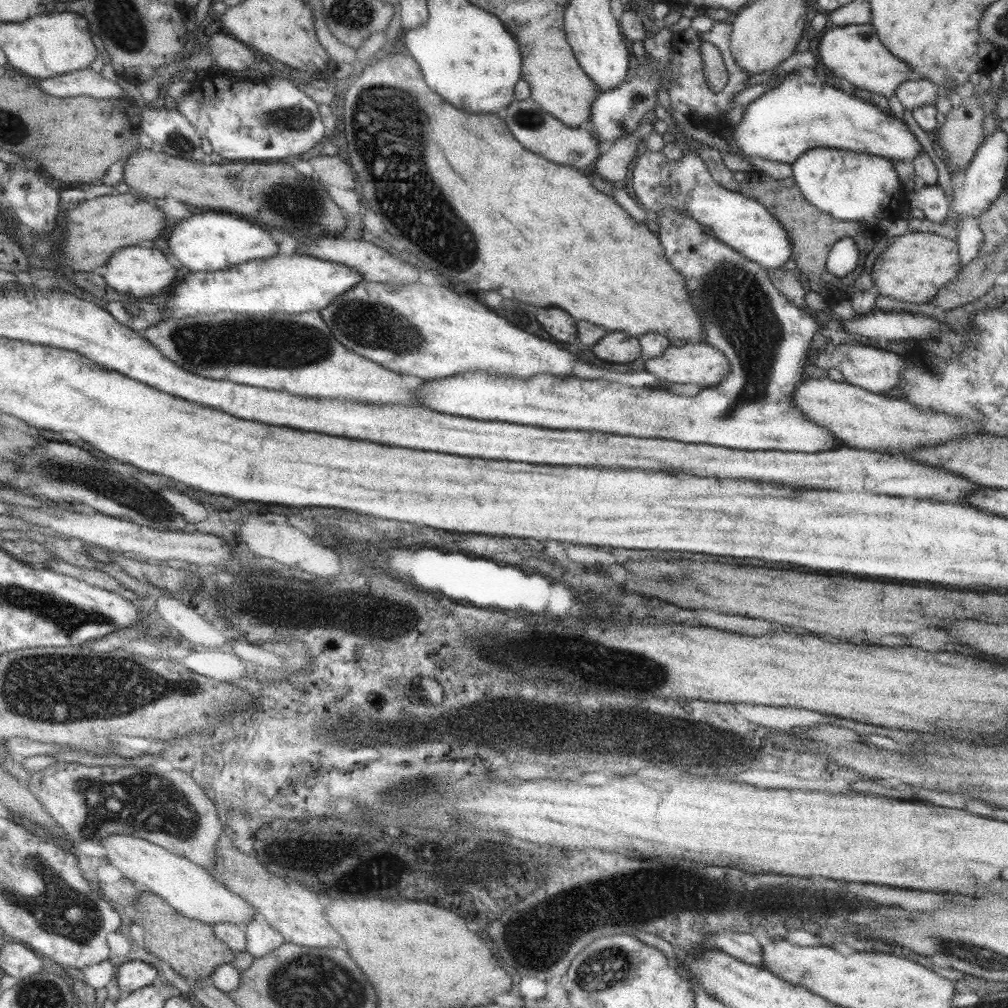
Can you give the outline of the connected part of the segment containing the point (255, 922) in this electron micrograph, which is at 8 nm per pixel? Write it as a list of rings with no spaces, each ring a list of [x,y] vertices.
[[[255,914],[249,922],[243,924],[242,929],[246,938],[245,951],[253,957],[260,957],[271,952],[284,941],[284,938],[259,914]]]

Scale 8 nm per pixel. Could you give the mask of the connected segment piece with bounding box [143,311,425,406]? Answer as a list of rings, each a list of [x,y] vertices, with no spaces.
[[[318,311],[303,312],[297,316],[272,314],[263,318],[261,322],[255,322],[255,318],[239,316],[236,313],[201,314],[157,322],[147,327],[143,334],[159,352],[197,376],[287,392],[300,397],[343,399],[374,405],[422,405],[416,400],[416,392],[425,386],[424,379],[415,388],[413,386],[408,388],[405,382],[401,381],[401,374],[387,370],[380,364],[347,350],[335,340]]]

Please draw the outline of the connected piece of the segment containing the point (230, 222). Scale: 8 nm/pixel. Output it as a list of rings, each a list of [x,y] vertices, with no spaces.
[[[205,210],[204,213],[190,213],[189,216],[185,219],[180,219],[179,222],[171,228],[170,236],[171,238],[167,240],[167,249],[191,272],[221,270],[234,264],[247,262],[247,260],[272,257],[282,249],[273,241],[263,226],[252,224],[232,213],[220,211]]]

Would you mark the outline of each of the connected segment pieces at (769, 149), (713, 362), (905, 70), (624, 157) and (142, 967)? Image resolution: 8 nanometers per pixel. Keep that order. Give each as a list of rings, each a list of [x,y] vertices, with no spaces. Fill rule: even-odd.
[[[813,67],[788,72],[774,88],[749,102],[741,120],[732,127],[725,141],[733,152],[789,165],[815,147],[866,152],[901,162],[913,160],[922,151],[905,122],[817,79]]]
[[[705,341],[687,342],[683,346],[671,346],[666,348],[661,356],[645,362],[645,370],[657,378],[669,384],[696,384],[701,387],[711,387],[719,384],[730,371],[730,364],[723,353]]]
[[[869,23],[832,27],[821,33],[819,37],[817,54],[819,54],[818,59],[821,60],[821,64],[833,76],[844,78],[861,90],[888,98],[894,94],[900,82],[909,78],[911,80],[921,78],[919,74],[912,71],[910,66],[901,62],[881,44],[874,27]]]
[[[647,118],[632,134],[613,141],[609,150],[595,160],[594,176],[610,182],[624,180],[630,160],[637,152],[637,146],[651,132],[653,132],[652,120]]]
[[[141,960],[125,961],[117,970],[122,997],[151,985],[155,978],[157,978],[157,970]]]

